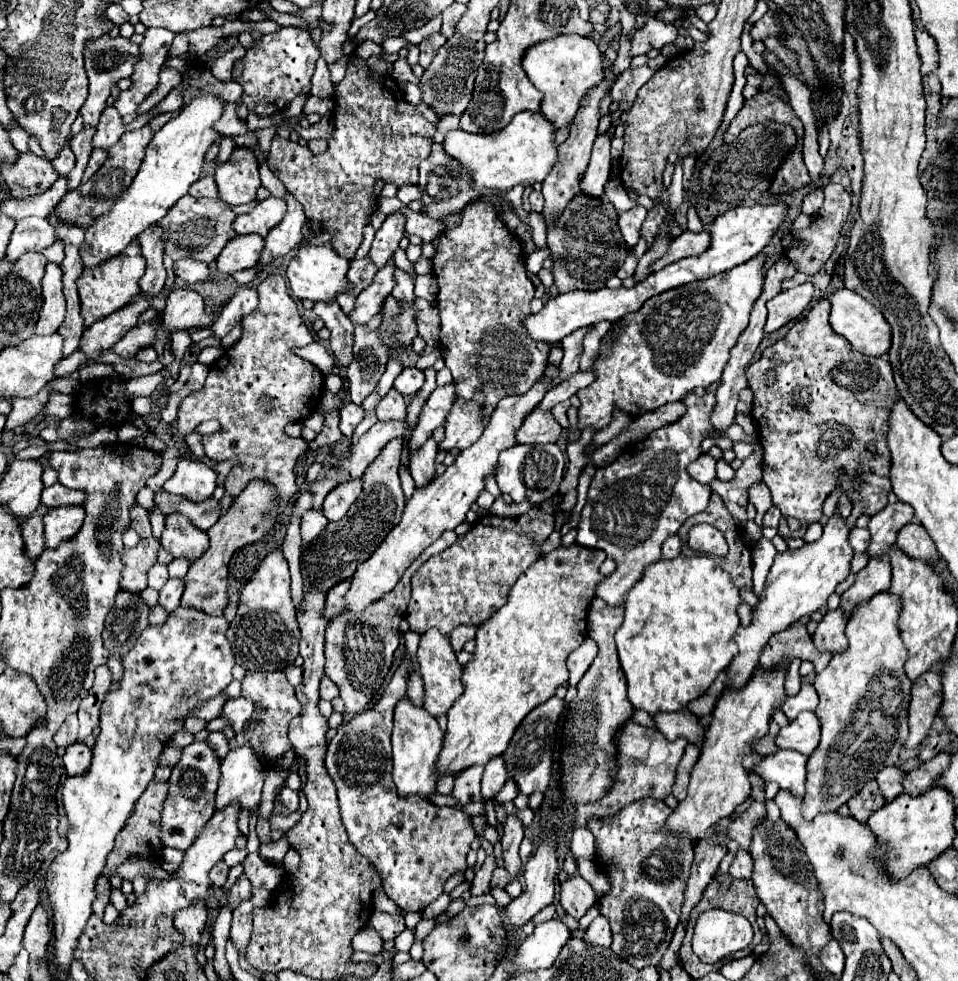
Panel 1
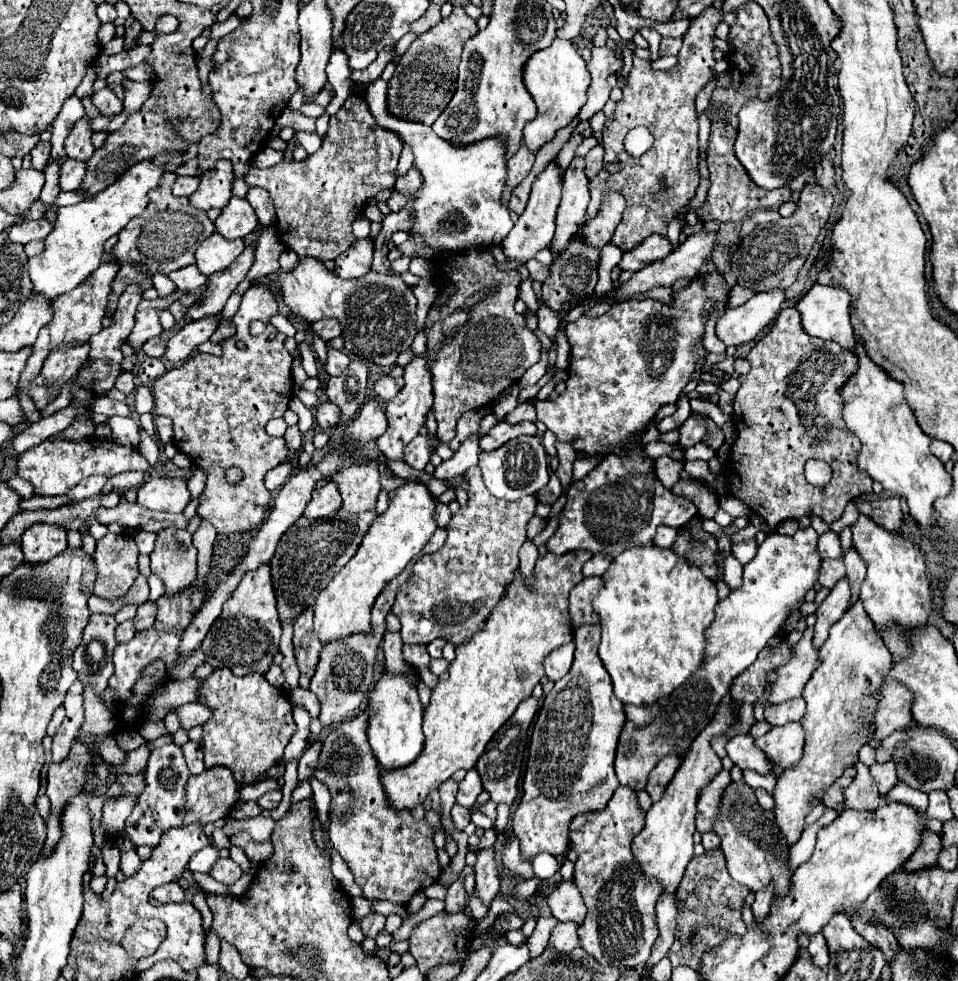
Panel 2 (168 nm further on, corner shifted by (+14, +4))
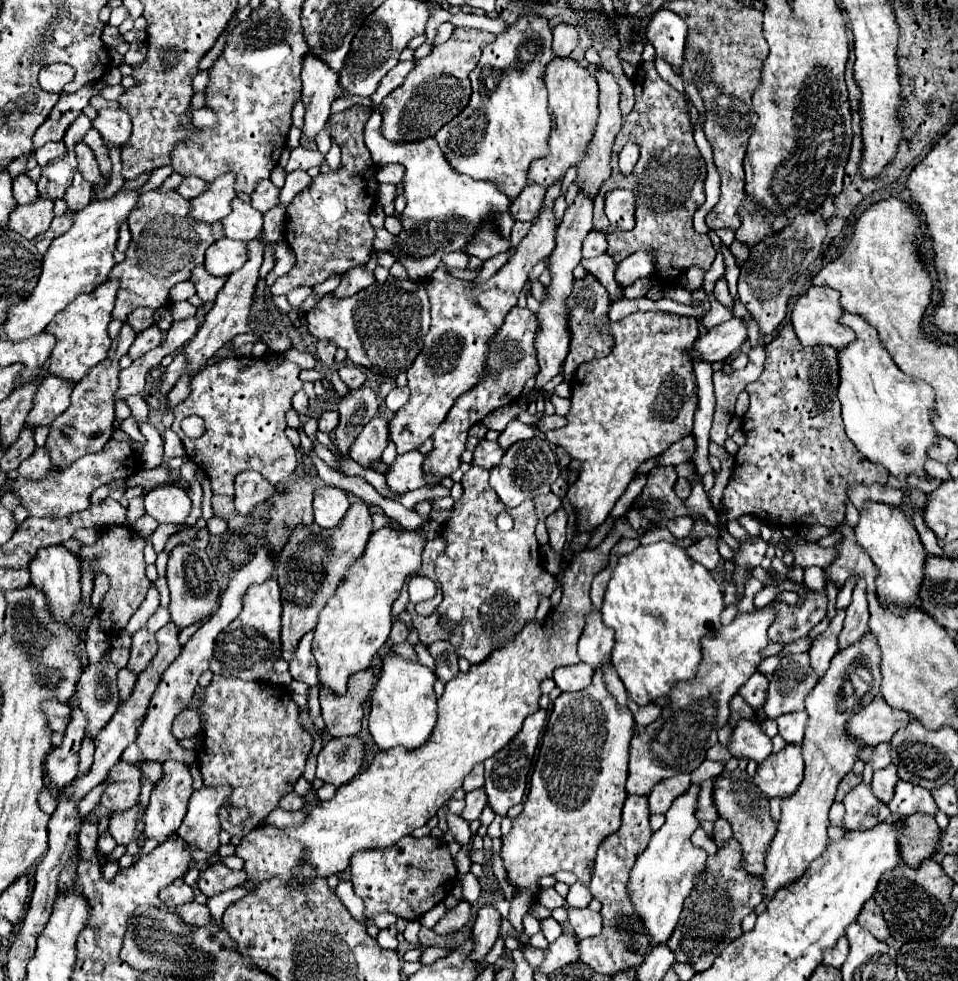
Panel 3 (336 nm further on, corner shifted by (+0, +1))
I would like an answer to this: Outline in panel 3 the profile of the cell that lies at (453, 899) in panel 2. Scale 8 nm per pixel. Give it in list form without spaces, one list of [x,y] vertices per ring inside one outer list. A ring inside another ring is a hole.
[[[460,901],[454,909],[448,909],[446,915],[434,925],[436,935],[444,937],[460,931],[470,921],[470,913],[472,913],[472,907],[466,901]]]

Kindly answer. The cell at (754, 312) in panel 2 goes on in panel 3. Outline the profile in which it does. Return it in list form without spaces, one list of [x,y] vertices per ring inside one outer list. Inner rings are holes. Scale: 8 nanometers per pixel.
[[[730,319],[722,325],[716,325],[708,333],[700,335],[696,343],[688,349],[692,361],[726,361],[746,339],[746,325],[742,319]]]

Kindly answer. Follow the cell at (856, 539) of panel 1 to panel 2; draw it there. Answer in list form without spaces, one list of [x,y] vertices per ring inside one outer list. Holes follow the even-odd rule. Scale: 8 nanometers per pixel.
[[[830,530],[820,536],[820,556],[822,558],[840,558],[842,556],[840,536],[836,532]]]

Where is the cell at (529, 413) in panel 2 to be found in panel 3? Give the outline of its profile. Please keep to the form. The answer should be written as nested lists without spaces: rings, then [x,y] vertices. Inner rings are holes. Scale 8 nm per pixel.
[[[514,419],[514,421],[500,433],[498,445],[500,445],[502,449],[508,449],[512,443],[516,443],[516,441],[520,441],[520,439],[530,439],[532,435],[534,435],[534,429],[532,429],[530,425],[524,425],[524,423],[520,423],[518,419]]]

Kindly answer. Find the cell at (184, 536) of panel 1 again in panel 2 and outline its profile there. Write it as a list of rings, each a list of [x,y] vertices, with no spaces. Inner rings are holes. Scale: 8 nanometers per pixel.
[[[160,530],[150,560],[152,572],[166,584],[166,594],[176,594],[196,580],[196,548],[188,530]]]

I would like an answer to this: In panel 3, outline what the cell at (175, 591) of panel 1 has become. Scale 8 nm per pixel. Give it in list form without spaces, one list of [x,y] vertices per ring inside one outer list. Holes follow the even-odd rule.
[[[140,629],[138,633],[132,635],[130,661],[126,667],[138,675],[148,667],[148,663],[152,661],[154,655],[156,655],[156,637],[152,633],[148,633],[146,629]]]

